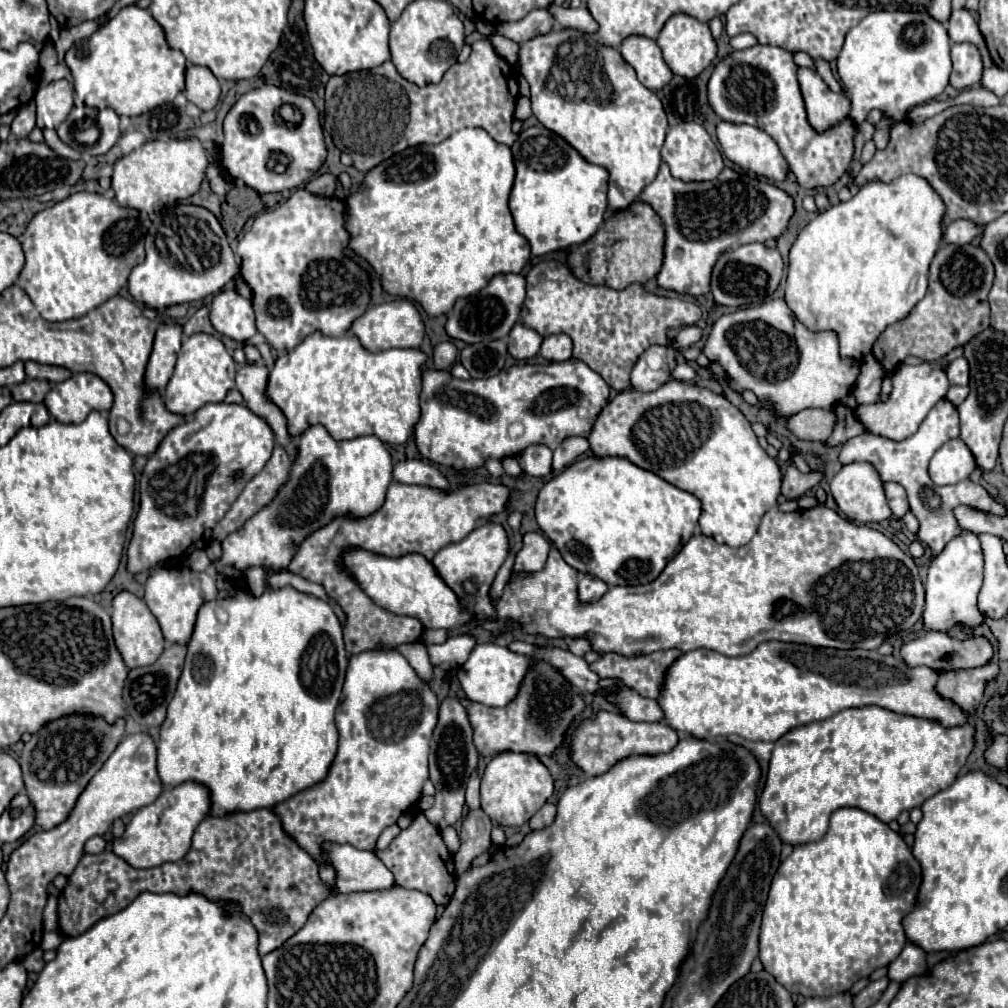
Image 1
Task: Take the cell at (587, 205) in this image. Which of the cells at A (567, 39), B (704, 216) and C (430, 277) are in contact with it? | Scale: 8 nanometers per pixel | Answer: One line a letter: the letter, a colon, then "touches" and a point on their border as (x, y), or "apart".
A: touches (584, 158)
B: apart
C: touches (509, 206)

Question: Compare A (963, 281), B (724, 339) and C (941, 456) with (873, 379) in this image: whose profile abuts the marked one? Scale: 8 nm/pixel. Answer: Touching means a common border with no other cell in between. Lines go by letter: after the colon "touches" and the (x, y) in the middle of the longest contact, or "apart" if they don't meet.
A: touches (883, 367)
B: touches (857, 376)
C: apart

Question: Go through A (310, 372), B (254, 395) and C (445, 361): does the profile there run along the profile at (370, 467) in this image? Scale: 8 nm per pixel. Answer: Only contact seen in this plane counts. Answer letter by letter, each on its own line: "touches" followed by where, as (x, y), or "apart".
A: touches (342, 439)
B: touches (297, 449)
C: apart

